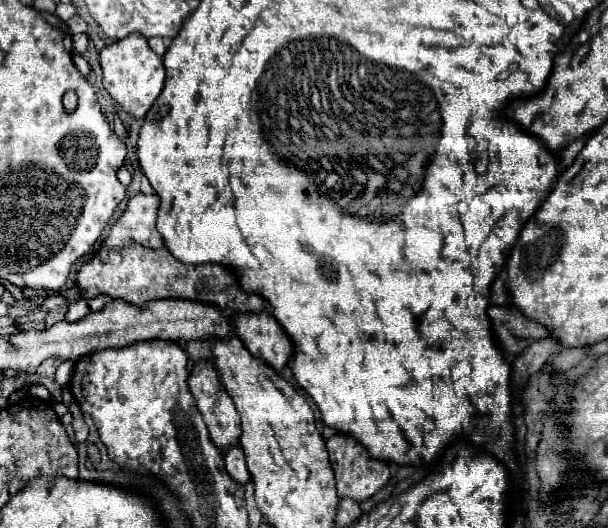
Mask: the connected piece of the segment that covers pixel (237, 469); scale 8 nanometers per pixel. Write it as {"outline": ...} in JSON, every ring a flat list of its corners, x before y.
{"outline":[[234,444,230,446,226,452,224,452,224,464,226,464,226,472,240,484,246,484,250,480,250,474,248,474,248,468,244,464,244,452,240,448,240,444]]}

